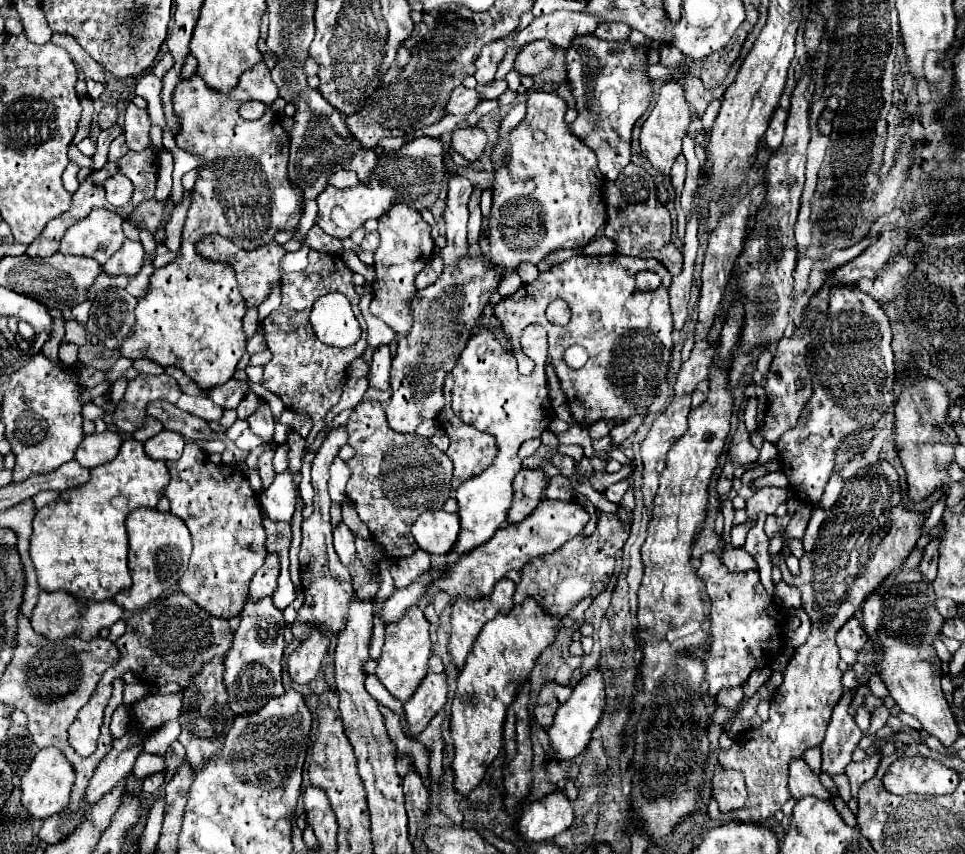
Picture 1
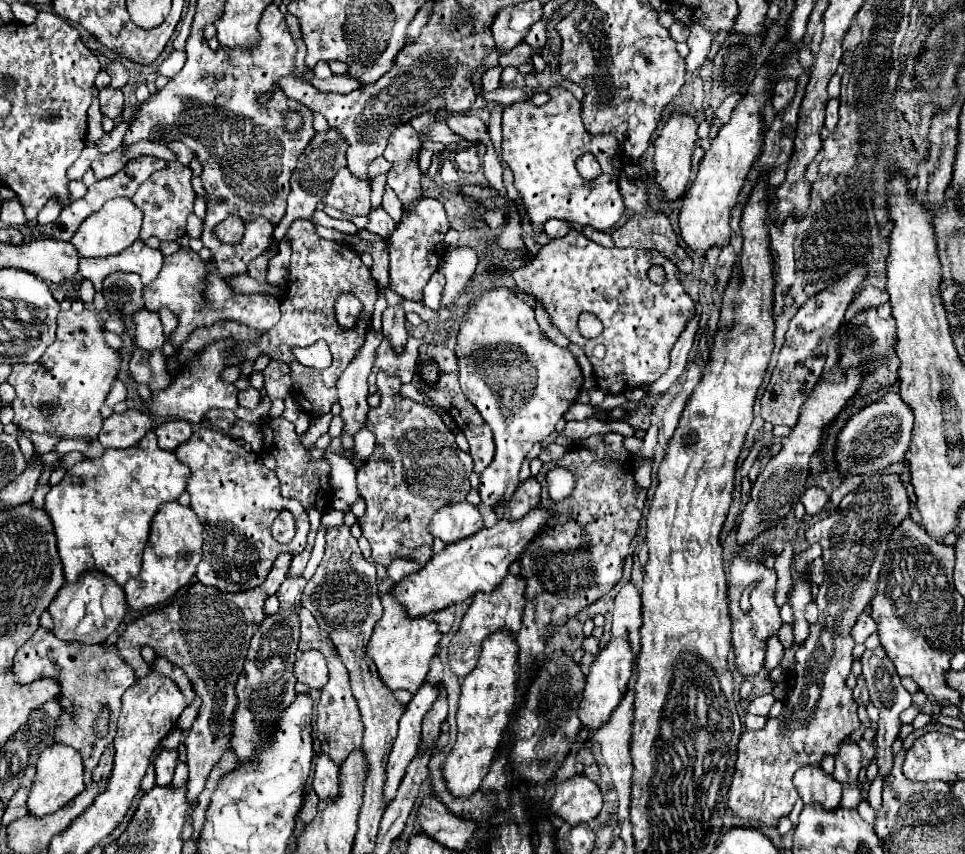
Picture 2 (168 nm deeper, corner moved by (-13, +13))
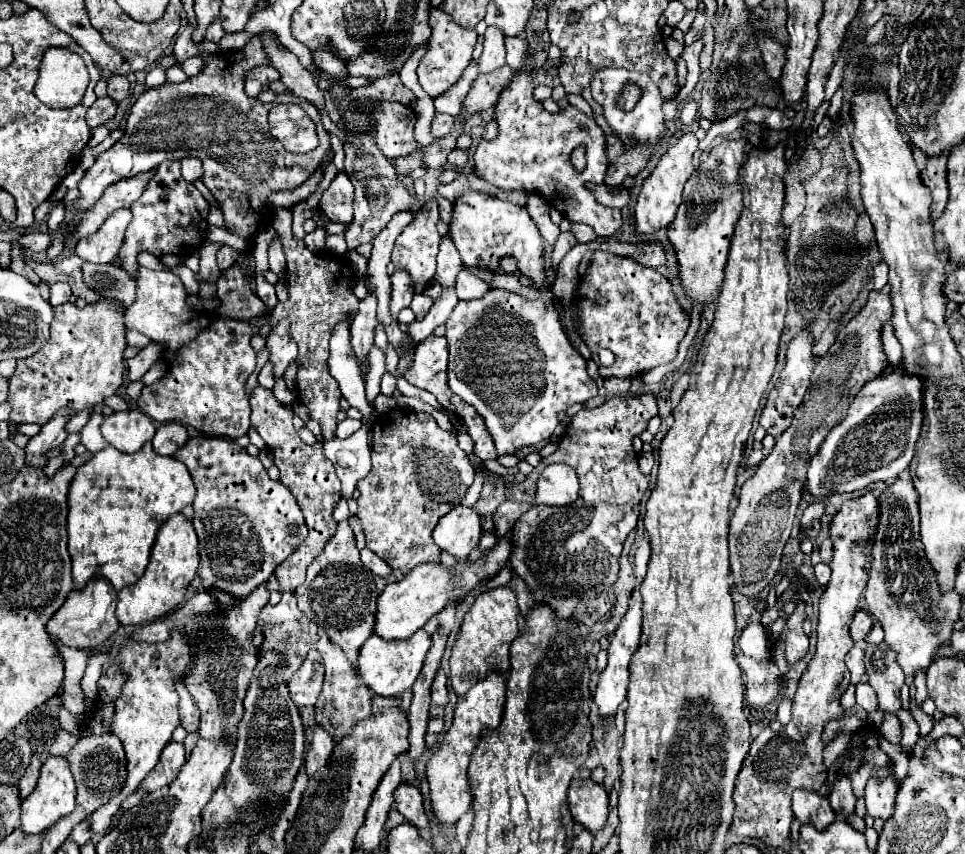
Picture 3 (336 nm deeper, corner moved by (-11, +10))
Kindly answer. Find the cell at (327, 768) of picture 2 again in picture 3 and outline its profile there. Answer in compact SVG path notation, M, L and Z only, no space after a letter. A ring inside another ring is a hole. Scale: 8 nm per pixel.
M316 726L314 732L312 732L312 738L310 738L310 750L306 754L308 776L314 776L324 764L328 764L332 748L334 748L332 738L322 728Z

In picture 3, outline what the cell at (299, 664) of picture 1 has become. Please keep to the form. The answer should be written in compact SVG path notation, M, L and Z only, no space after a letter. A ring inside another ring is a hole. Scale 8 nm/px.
M308 652L302 666L290 676L288 690L296 706L314 706L324 682L324 664L318 652Z

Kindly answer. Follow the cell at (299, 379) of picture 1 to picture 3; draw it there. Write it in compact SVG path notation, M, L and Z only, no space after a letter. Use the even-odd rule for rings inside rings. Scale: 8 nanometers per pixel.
M276 208L274 210L274 220L272 220L272 226L274 230L278 232L280 236L280 242L284 246L284 254L286 254L286 284L288 284L288 300L286 302L278 302L276 308L272 310L270 316L260 316L260 318L250 318L248 322L252 326L276 326L278 322L282 320L290 320L290 336L292 340L298 344L298 358L296 358L296 364L298 364L298 372L296 372L296 396L298 400L310 410L310 416L312 420L316 420L320 426L322 426L322 436L324 438L334 438L334 432L336 432L336 414L340 412L340 388L338 388L338 382L330 376L330 370L328 370L328 342L330 342L330 336L332 336L332 330L338 322L346 322L352 318L352 314L356 314L356 308L360 304L360 300L352 294L352 284L354 284L354 272L352 272L352 266L346 264L346 258L342 256L336 256L336 254L330 254L330 252L318 252L314 254L312 250L306 248L304 240L296 240L294 238L294 232L292 232L292 212L288 208Z

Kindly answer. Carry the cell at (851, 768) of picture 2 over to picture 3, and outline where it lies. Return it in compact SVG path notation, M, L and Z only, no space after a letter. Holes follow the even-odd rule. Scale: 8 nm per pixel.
M838 776L834 780L834 786L828 794L828 800L838 816L848 816L854 812L856 796L852 796L852 784L850 784L848 776Z

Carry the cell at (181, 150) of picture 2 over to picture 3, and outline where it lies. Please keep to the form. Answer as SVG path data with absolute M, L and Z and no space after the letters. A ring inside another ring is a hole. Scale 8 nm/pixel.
M186 156L184 160L180 160L180 170L182 170L184 180L188 180L188 182L202 178L202 162L196 160L194 156Z

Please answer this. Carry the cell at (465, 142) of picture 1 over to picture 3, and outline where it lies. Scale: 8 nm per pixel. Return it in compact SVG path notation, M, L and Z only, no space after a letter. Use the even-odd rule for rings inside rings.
M436 114L434 122L432 122L432 134L434 134L436 138L442 138L442 136L452 134L452 130L454 130L454 116Z

